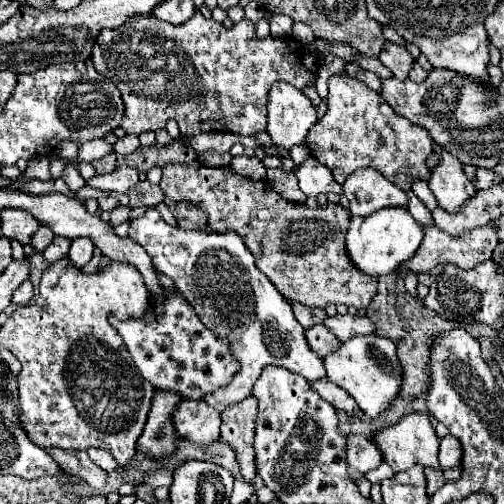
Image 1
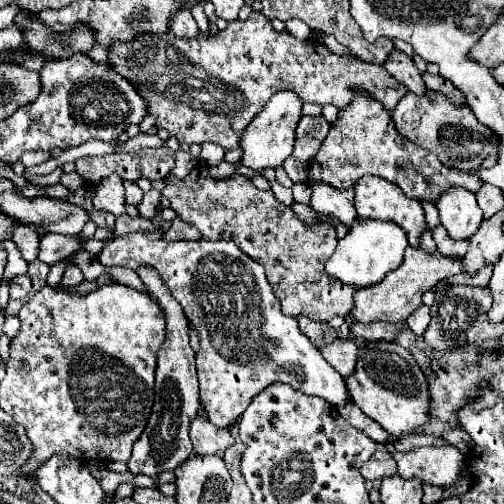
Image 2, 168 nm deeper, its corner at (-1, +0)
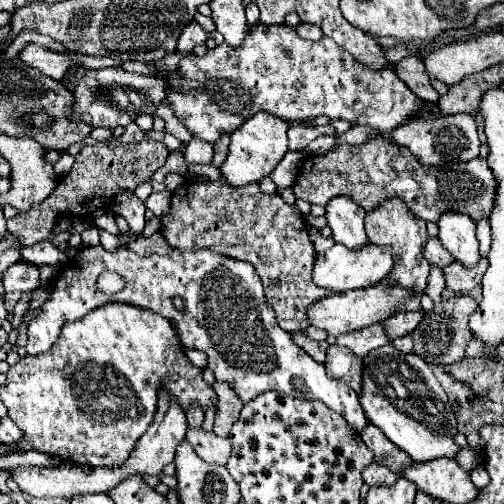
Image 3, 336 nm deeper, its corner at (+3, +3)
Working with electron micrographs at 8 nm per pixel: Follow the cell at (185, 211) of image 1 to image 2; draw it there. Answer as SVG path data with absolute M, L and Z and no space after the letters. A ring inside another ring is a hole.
M178 216L172 220L172 226L164 232L162 236L166 242L174 242L174 240L200 240L200 232L190 226L190 224L184 224L184 220L180 220Z

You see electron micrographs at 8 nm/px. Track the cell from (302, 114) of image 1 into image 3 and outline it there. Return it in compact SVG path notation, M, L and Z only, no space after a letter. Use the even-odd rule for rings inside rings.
M256 113L256 117L244 121L244 125L236 129L236 133L232 133L230 137L228 157L220 167L224 179L234 187L242 187L252 181L268 177L288 151L286 131L288 131L286 121L280 117L272 117L272 113Z

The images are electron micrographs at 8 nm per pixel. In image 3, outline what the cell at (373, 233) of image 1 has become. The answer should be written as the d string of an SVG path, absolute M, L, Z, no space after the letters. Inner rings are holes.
M368 243L364 245L364 249L358 249L358 251L344 249L344 245L334 245L332 249L316 257L312 279L316 285L326 287L330 291L350 291L350 289L364 289L378 283L390 271L392 271L392 255L388 253L388 249L380 249L380 245Z

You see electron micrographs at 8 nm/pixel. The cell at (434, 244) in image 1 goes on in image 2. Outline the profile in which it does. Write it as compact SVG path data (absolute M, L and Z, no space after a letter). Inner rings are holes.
M406 248L404 252L404 262L396 272L390 272L380 284L372 284L372 288L360 288L360 292L354 294L354 308L350 310L350 322L374 322L374 320L384 320L384 322L400 322L406 320L420 304L422 304L422 294L432 290L436 282L446 280L450 276L462 274L464 268L460 260L448 260L434 252L432 256L426 254L422 248Z

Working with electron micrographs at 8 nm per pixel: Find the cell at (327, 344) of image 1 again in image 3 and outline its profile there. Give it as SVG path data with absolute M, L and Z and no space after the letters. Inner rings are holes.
M330 345L328 353L326 353L326 361L324 361L326 373L332 379L340 379L344 383L348 383L356 393L360 393L362 387L362 359L358 355L354 355L348 347L340 347L340 345Z

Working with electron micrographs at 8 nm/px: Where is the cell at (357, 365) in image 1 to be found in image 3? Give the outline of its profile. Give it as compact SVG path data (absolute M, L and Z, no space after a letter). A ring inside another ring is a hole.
M392 343L370 351L364 357L360 405L368 421L380 427L382 433L414 461L456 457L454 411L432 369L414 353L402 353Z

